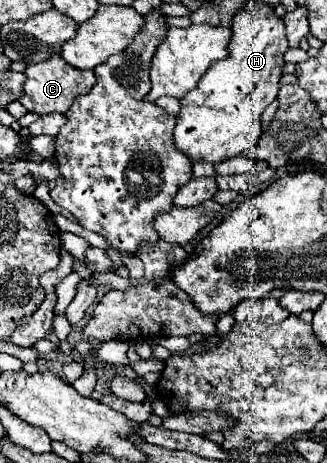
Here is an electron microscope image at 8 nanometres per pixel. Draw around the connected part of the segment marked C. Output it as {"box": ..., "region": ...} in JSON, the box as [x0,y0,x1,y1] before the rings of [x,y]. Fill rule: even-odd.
{"box":[19,54,95,116],"region":[[[53,54],[51,58],[39,64],[27,64],[23,74],[27,76],[27,80],[23,84],[23,96],[19,102],[25,108],[29,108],[29,112],[35,112],[39,116],[51,112],[65,114],[65,110],[69,110],[73,100],[81,94],[87,94],[95,84],[93,70],[75,70],[73,66],[67,66],[59,54]]]}

